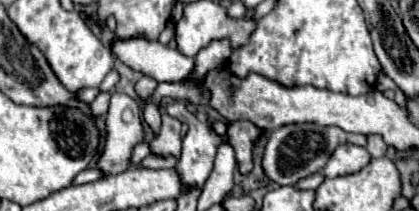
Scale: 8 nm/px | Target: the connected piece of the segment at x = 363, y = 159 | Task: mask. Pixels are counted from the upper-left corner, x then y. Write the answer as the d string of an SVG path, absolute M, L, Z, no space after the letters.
M340 145L332 157L328 159L328 165L324 169L324 175L334 179L342 175L350 175L366 167L370 161L370 153L366 147L356 147L356 145Z

